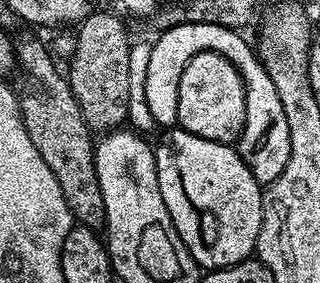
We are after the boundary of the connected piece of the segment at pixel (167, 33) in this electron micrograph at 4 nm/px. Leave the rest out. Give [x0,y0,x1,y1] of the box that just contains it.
[146,22,291,186]

